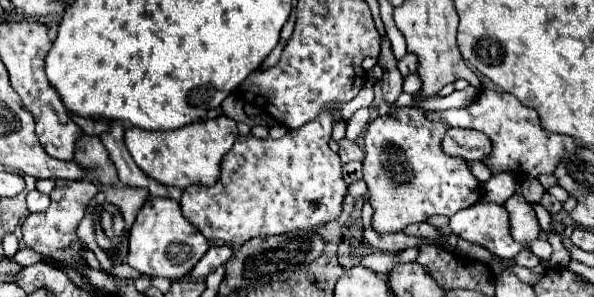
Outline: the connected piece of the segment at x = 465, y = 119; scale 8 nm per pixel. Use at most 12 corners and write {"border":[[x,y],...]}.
{"border":[[482,89],[474,105],[432,113],[492,139],[492,173],[552,173],[578,149],[548,133],[516,95]]}

